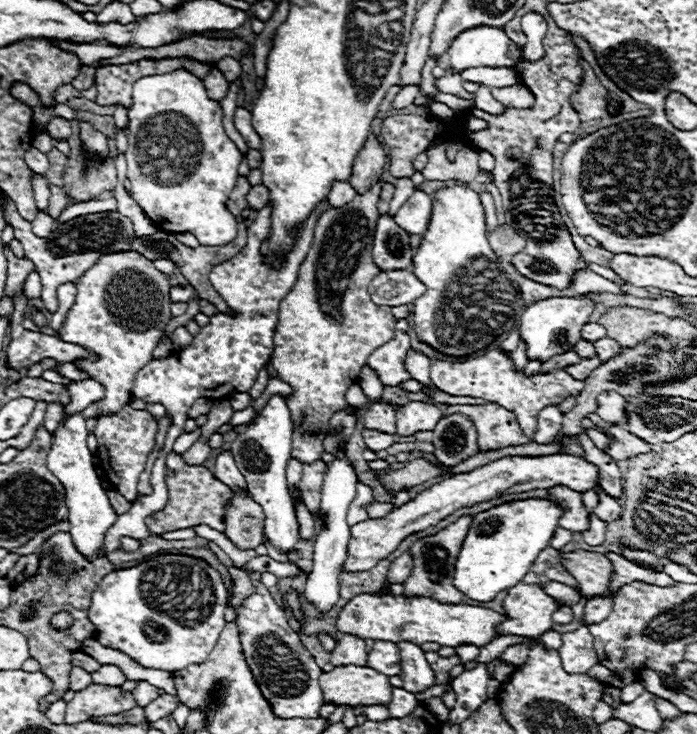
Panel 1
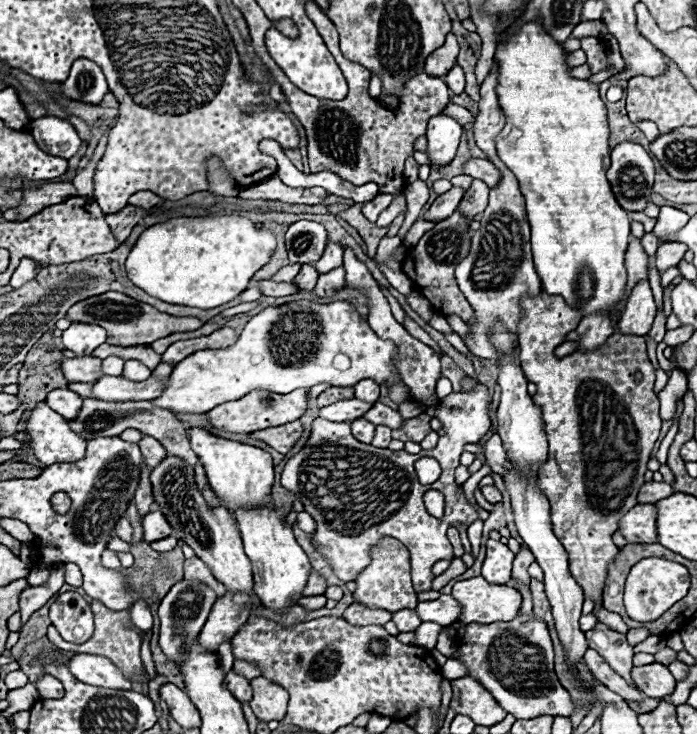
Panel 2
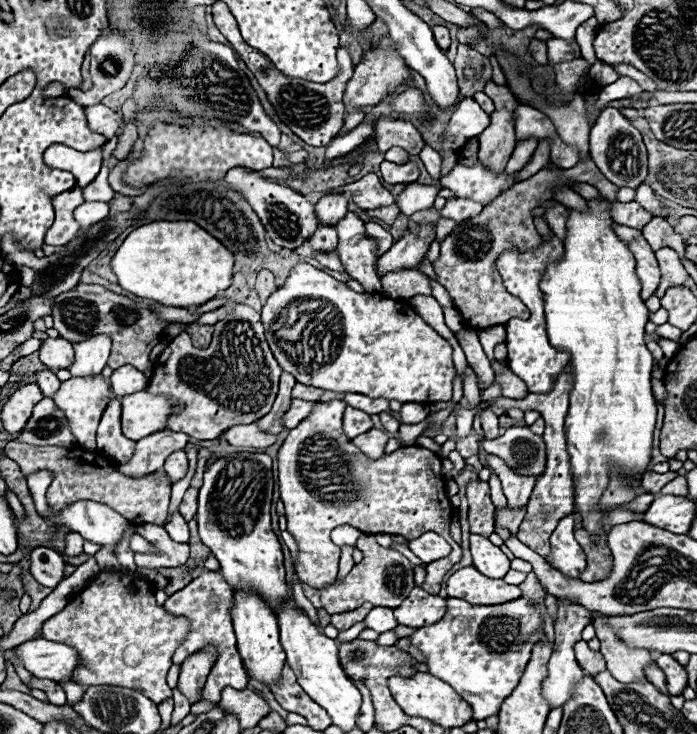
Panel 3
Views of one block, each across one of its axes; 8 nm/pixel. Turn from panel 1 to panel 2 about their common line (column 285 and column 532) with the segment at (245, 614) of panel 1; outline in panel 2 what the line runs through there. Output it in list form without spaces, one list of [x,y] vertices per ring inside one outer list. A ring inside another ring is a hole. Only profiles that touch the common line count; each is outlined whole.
[[[520,612],[514,620],[492,622],[492,624],[466,624],[464,636],[458,638],[458,660],[468,668],[468,676],[476,678],[496,702],[516,718],[536,718],[536,716],[570,716],[574,702],[570,694],[562,688],[554,674],[554,650],[550,642],[550,632],[544,624],[528,624],[520,620]]]

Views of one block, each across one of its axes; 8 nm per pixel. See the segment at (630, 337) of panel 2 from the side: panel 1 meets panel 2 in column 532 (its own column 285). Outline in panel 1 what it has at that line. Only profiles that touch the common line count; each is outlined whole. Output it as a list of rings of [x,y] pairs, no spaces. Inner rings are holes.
[[[380,182],[370,192],[358,194],[350,204],[342,208],[330,208],[318,218],[314,226],[314,242],[300,264],[298,280],[280,302],[280,320],[274,330],[274,352],[270,356],[270,364],[278,372],[278,378],[292,388],[292,394],[284,398],[292,412],[294,424],[292,458],[300,460],[302,464],[312,464],[314,460],[320,460],[320,456],[324,454],[322,442],[330,434],[330,418],[340,410],[350,410],[344,398],[348,388],[358,382],[358,374],[368,362],[368,356],[394,336],[396,318],[390,314],[390,308],[376,306],[368,296],[370,280],[378,276],[378,272],[382,272],[372,260],[374,228],[380,216],[376,208],[378,198]]]

